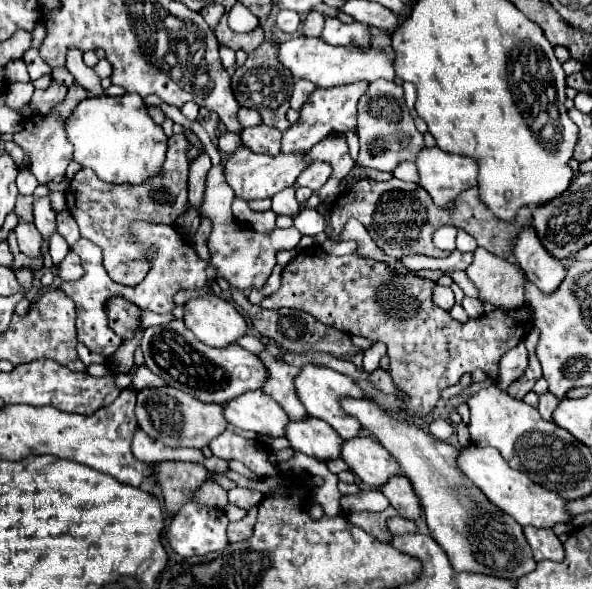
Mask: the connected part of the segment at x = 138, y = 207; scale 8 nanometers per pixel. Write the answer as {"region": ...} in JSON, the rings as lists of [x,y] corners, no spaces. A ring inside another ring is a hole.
{"region":[[[185,133],[173,135],[167,147],[167,159],[161,173],[149,177],[139,185],[111,185],[99,181],[91,169],[81,169],[67,187],[67,207],[77,221],[81,237],[93,241],[103,249],[103,263],[109,277],[115,283],[135,287],[151,269],[147,253],[139,249],[139,243],[131,235],[129,225],[135,221],[147,223],[175,223],[179,215],[187,211],[187,187],[189,187],[189,161],[187,161],[187,137]]]}

